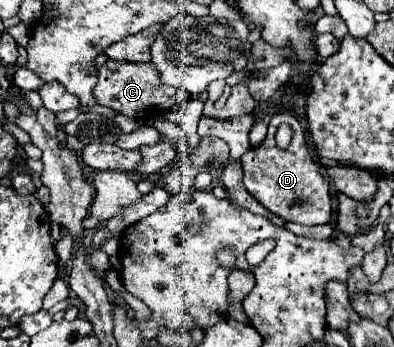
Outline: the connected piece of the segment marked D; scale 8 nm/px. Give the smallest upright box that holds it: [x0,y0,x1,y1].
[242,112,332,226]

